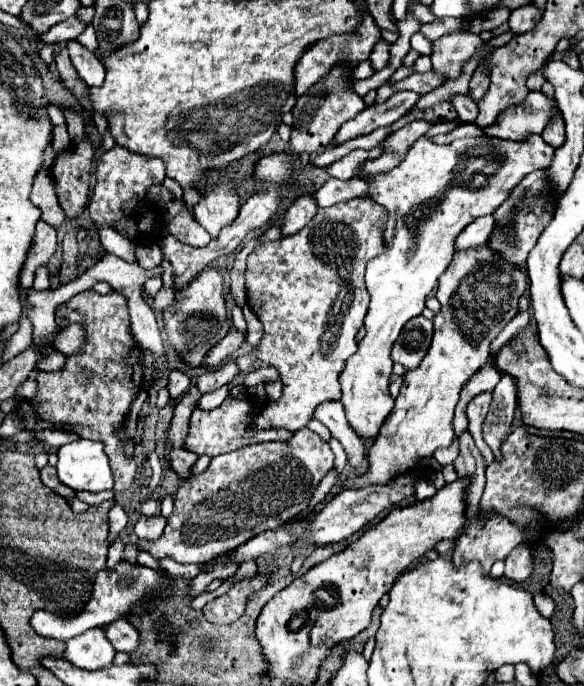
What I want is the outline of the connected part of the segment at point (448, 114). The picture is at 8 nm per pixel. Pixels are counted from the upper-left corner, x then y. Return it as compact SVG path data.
M433 105L431 109L425 109L425 111L411 111L405 119L407 121L423 119L423 121L429 121L433 125L433 123L449 123L449 121L455 121L459 117L457 117L457 111L453 109L453 105Z

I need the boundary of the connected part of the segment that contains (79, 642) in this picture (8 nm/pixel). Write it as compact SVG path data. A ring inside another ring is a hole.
M89 629L89 633L77 635L67 641L65 659L81 669L103 669L109 667L117 651L105 637L105 629Z

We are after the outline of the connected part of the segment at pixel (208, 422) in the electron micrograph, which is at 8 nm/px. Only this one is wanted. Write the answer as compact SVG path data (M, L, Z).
M227 397L217 409L205 411L205 409L195 409L191 419L189 419L189 435L185 441L185 447L197 455L209 455L209 457L217 457L221 453L229 453L235 451L243 445L249 445L253 441L285 441L291 437L291 431L285 429L271 429L271 431L261 431L261 433L245 433L245 427L249 425L249 421L261 411L263 403L253 399L253 409L249 399L247 401L237 401Z

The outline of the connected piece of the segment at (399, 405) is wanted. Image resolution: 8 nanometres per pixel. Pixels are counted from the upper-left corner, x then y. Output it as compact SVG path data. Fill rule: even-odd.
M487 245L461 251L453 257L437 285L441 311L433 319L435 333L431 347L421 365L405 373L395 407L369 447L369 469L363 475L347 477L339 487L341 491L347 487L385 485L401 473L415 469L419 459L431 457L437 449L451 445L455 437L453 411L459 401L459 391L465 379L487 361L489 343L517 315L517 301L525 287L525 275L519 267L505 263Z

